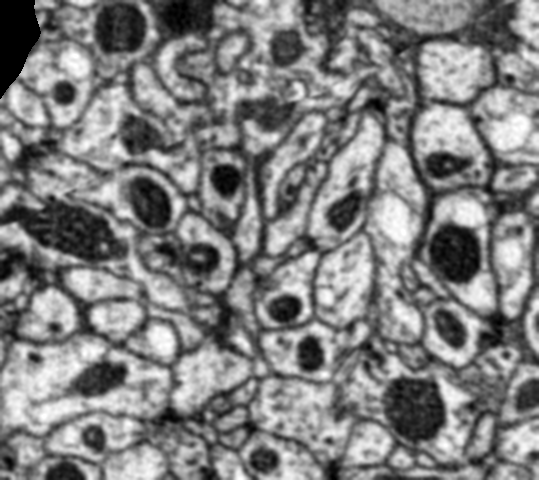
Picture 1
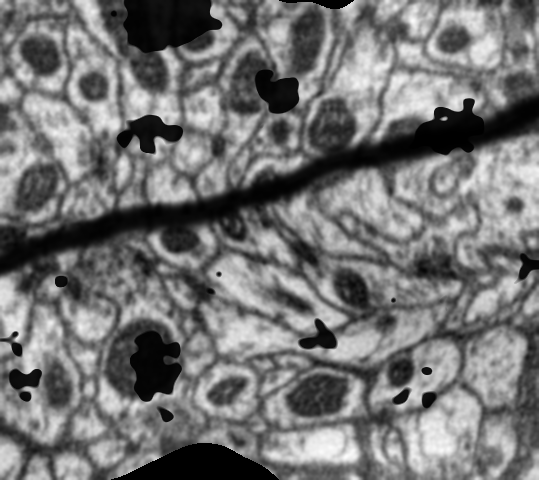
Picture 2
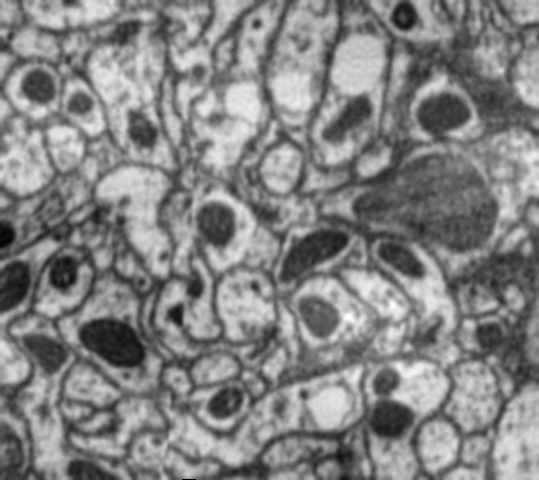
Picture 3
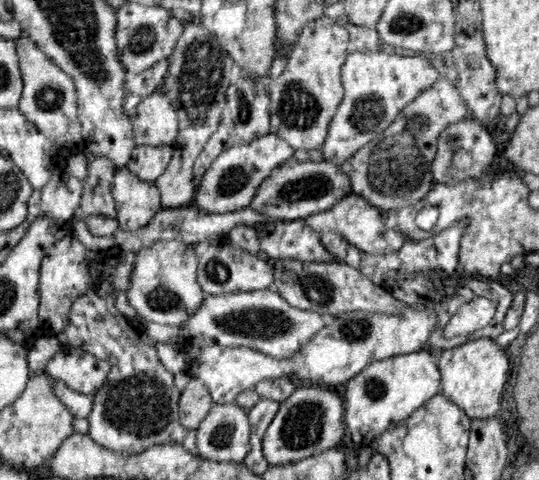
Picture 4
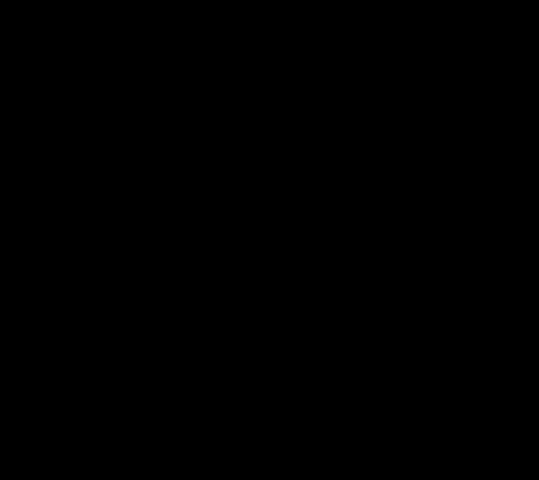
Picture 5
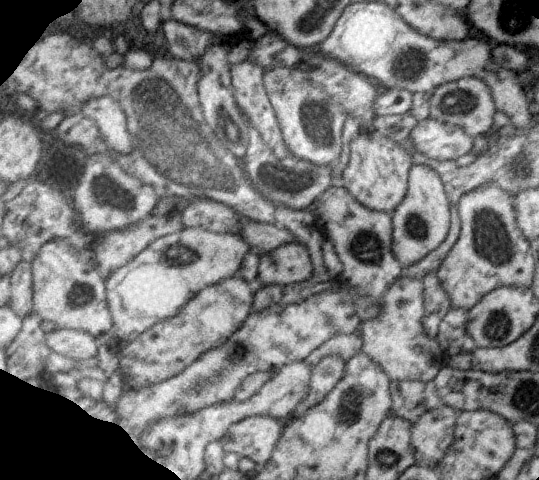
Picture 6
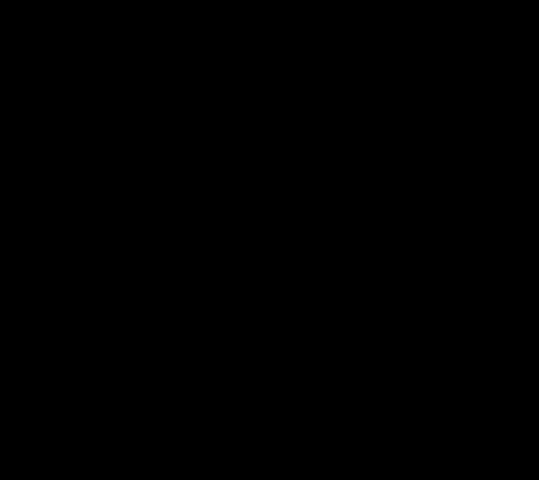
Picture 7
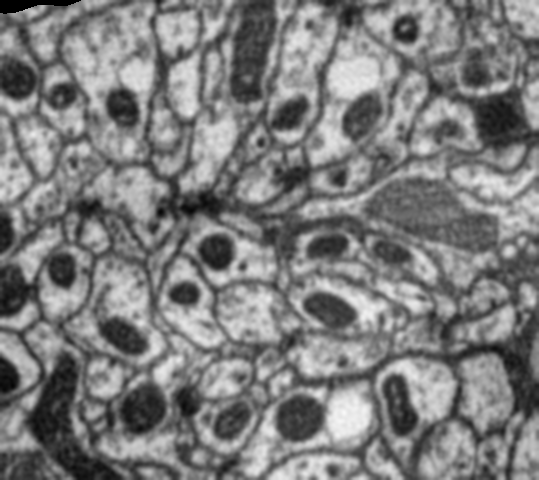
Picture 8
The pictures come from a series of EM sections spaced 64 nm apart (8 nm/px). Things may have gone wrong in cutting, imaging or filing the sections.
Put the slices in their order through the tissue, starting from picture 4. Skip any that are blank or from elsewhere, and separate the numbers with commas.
4, 2, 1, 8, 6, 3

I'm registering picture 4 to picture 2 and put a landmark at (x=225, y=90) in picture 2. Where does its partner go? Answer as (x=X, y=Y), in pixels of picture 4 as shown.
(x=176, y=89)

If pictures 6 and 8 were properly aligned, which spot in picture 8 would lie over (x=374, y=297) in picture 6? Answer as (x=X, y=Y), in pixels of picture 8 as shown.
(x=175, y=215)

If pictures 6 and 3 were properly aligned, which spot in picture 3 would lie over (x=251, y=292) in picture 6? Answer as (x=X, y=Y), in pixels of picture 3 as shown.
(x=287, y=123)

